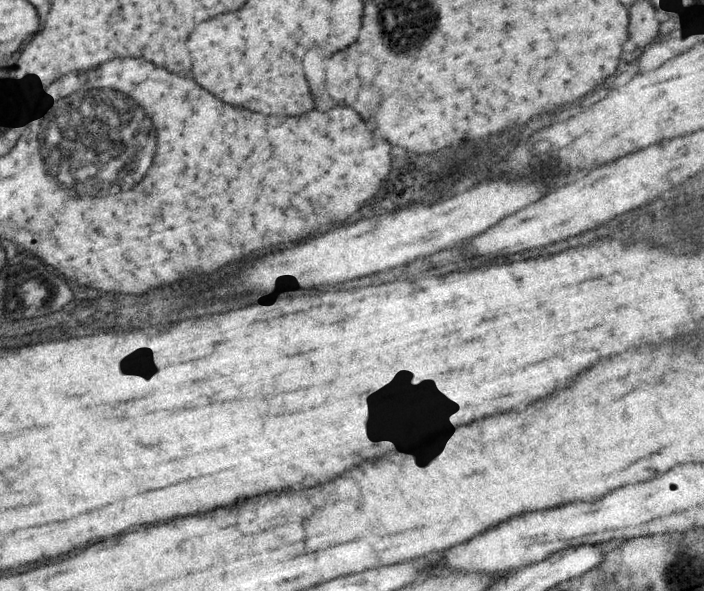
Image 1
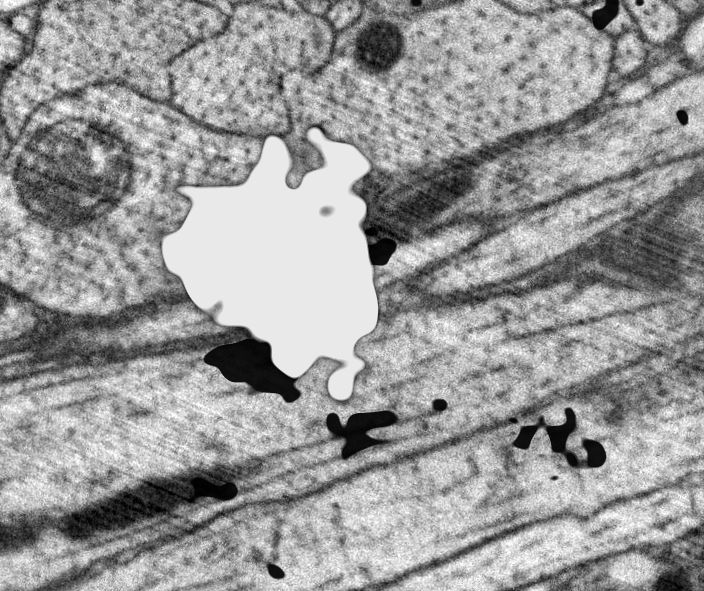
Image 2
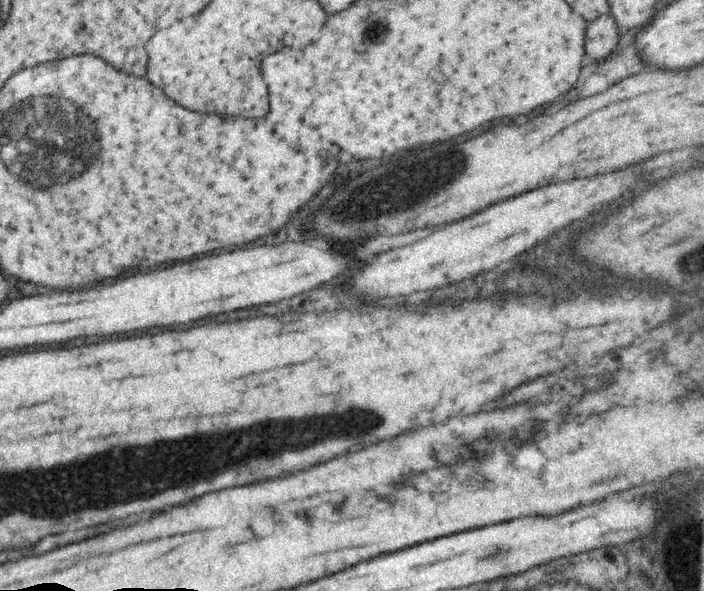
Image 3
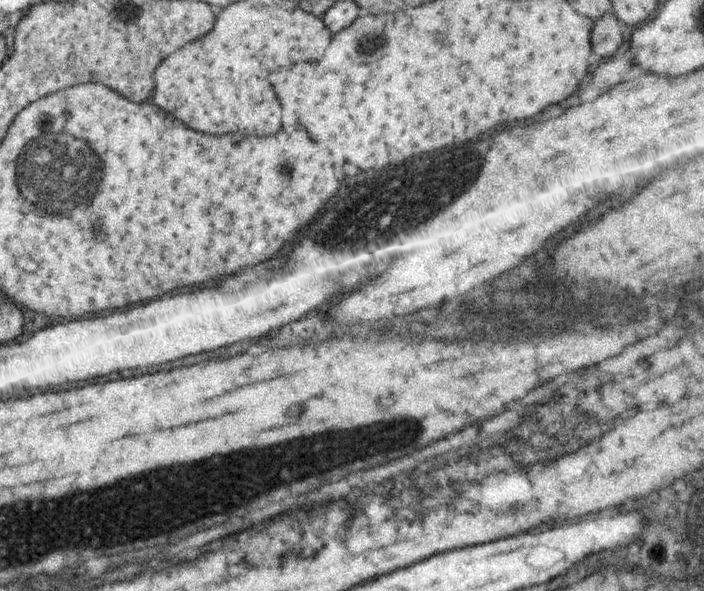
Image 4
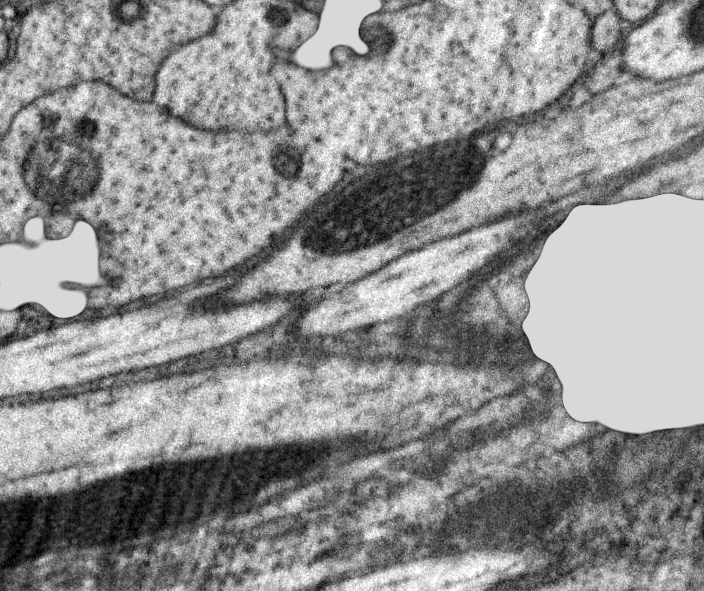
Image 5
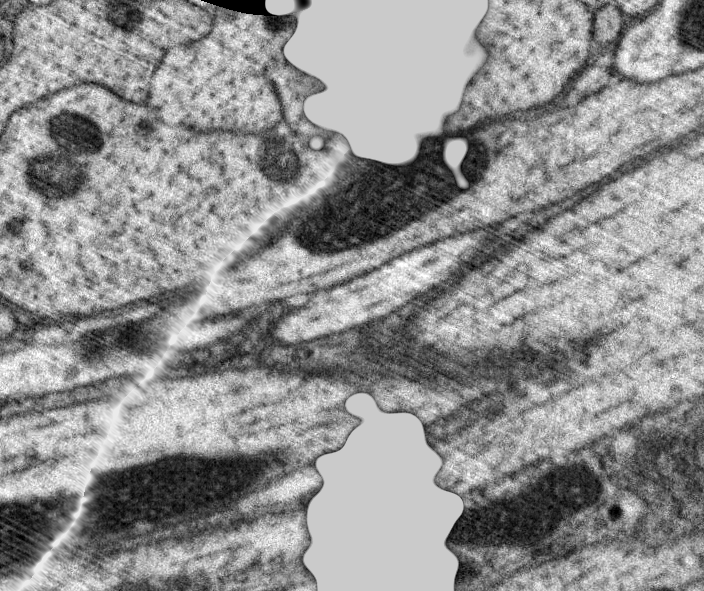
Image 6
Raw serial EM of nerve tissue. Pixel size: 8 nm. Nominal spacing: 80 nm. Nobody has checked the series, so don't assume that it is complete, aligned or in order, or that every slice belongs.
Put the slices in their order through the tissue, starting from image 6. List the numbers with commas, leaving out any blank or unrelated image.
6, 5, 4, 3, 2, 1

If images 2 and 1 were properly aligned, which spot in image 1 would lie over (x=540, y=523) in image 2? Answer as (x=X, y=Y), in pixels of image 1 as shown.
(x=551, y=505)

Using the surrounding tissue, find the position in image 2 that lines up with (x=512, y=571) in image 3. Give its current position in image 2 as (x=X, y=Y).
(x=556, y=571)

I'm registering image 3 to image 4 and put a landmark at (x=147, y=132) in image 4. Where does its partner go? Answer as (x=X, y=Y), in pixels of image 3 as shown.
(x=134, y=104)

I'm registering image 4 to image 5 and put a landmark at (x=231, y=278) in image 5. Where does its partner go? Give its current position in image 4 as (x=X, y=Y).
(x=227, y=280)

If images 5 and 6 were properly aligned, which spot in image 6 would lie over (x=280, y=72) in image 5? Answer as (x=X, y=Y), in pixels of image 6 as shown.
(x=277, y=76)

